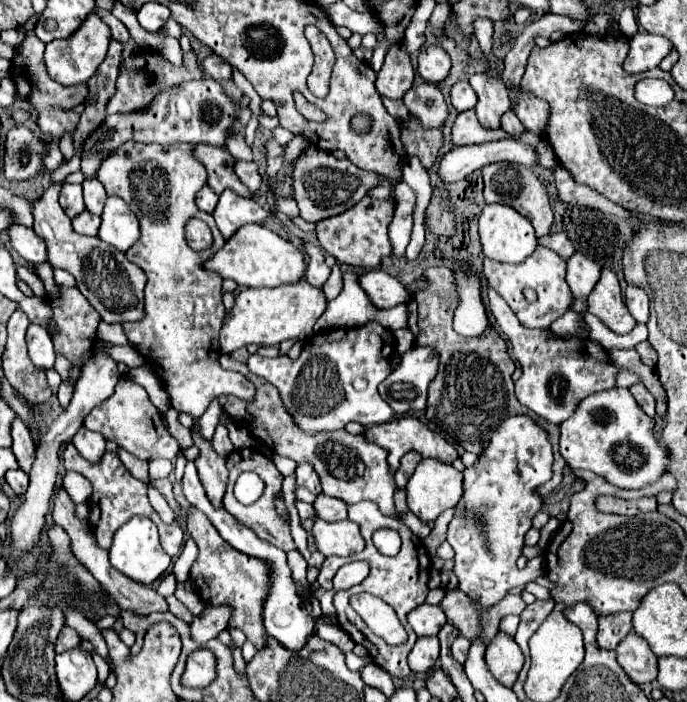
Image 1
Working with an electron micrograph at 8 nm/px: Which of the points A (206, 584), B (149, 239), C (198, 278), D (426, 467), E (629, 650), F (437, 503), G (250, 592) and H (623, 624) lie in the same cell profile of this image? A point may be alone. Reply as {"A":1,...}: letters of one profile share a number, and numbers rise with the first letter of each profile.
{"A":1,"B":2,"C":2,"D":3,"E":4,"F":3,"G":1,"H":5}

